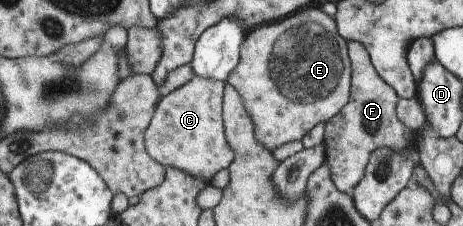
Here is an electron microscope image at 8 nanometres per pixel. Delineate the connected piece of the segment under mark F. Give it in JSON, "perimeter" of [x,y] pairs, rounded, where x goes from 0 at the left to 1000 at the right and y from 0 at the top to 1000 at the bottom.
{"perimeter":[[[765,177],[749,181],[752,252],[760,301],[754,451],[711,540],[700,549],[702,735],[726,836],[762,867],[767,827],[786,783],[801,686],[821,655],[875,681],[881,575],[857,522],[855,478],[864,434],[855,407],[812,323],[788,208]]]}

